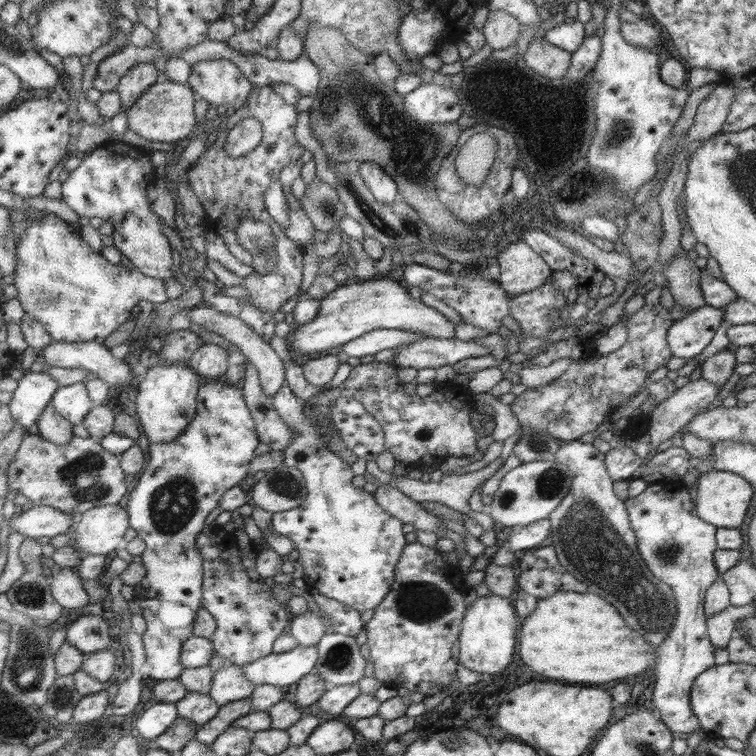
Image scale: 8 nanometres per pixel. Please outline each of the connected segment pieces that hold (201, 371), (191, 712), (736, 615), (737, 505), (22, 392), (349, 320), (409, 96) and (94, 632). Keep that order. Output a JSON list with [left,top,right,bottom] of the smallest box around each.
[[187,342,227,381],[174,692,220,728],[706,604,755,648],[695,470,753,529],[6,372,57,429],[286,275,455,353],[402,81,462,124],[65,615,110,656]]

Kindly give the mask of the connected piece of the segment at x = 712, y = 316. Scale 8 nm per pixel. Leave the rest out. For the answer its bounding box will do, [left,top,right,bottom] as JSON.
[665,305,723,359]

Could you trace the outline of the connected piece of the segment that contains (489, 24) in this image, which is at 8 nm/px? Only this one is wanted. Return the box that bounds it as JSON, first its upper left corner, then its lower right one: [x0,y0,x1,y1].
[481,10,522,50]

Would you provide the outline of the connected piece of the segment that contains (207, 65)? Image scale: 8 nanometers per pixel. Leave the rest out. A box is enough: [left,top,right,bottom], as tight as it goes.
[187,58,253,108]

